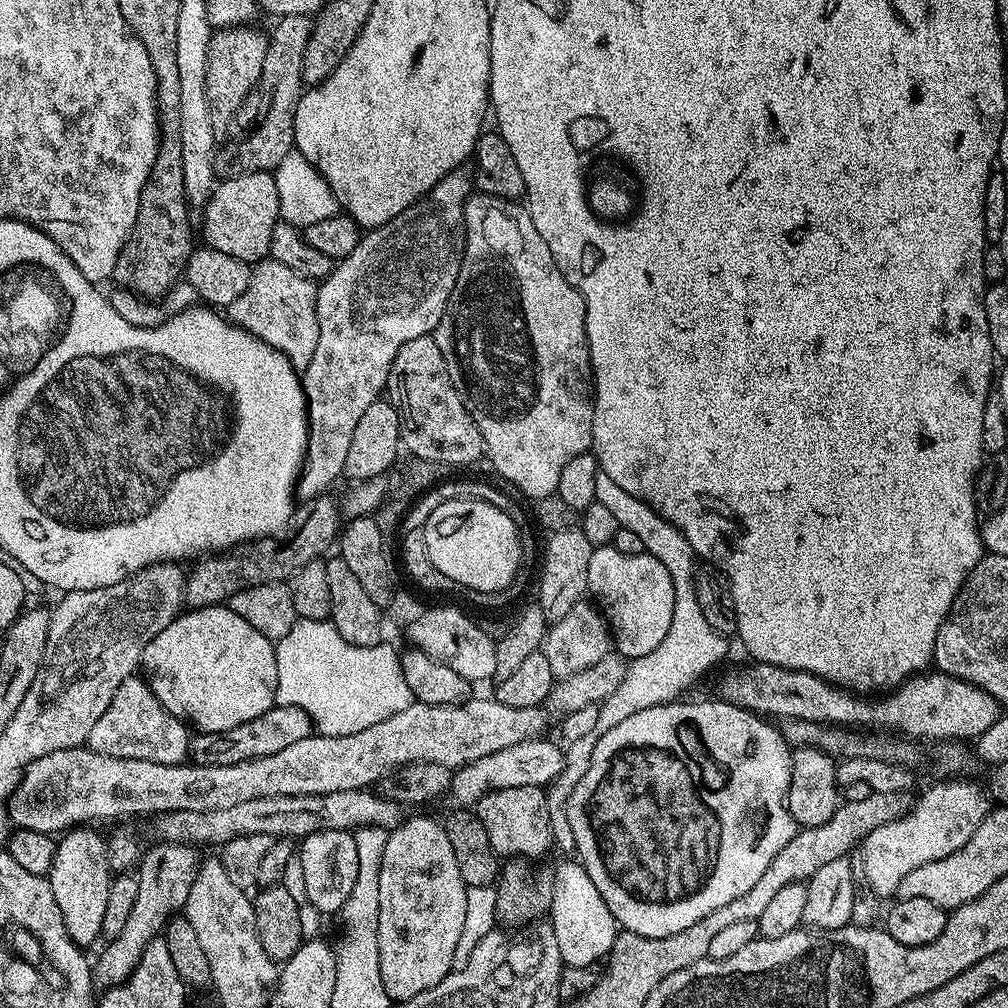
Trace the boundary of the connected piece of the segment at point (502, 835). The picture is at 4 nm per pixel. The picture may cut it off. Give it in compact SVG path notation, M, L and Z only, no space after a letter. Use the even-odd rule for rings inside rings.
M510 786L504 790L487 792L474 806L477 818L486 826L490 837L490 846L494 846L497 856L501 858L540 858L552 844L552 808L548 805L547 791L534 786Z

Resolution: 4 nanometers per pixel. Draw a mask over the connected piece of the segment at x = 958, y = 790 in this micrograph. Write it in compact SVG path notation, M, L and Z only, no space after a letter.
M948 778L936 782L940 784L926 789L920 800L918 796L905 816L886 826L878 826L878 830L870 830L859 851L866 864L870 885L879 898L895 897L902 878L906 878L910 870L918 870L918 866L926 866L926 862L954 854L954 850L966 846L974 830L982 826L994 807L993 801L988 801L989 789L983 783L975 784L964 779L968 778Z

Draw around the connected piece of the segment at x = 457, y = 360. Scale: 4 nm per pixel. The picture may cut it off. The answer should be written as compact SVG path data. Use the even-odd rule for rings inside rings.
M473 194L468 197L464 207L464 261L458 274L458 282L448 299L446 310L438 322L434 333L438 342L438 350L442 350L442 358L446 358L446 370L450 370L450 378L454 382L454 390L462 398L470 418L478 426L484 439L484 450L487 459L492 459L496 472L504 480L509 480L517 488L521 497L529 496L532 502L556 495L558 477L570 458L578 458L578 454L589 451L592 447L592 423L594 422L594 381L592 378L592 359L586 338L586 302L582 294L558 270L554 258L550 254L550 246L542 242L542 234L534 227L527 207L515 200L503 200L497 196Z

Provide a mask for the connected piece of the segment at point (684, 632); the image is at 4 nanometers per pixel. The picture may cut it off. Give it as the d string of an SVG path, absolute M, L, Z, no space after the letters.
M605 472L598 474L596 500L612 511L621 528L638 534L647 555L658 558L658 562L662 562L662 566L670 570L670 582L674 582L674 618L670 618L670 630L666 630L666 638L662 638L657 649L631 661L627 665L621 685L599 705L596 731L567 745L564 760L570 766L587 766L590 754L594 754L596 737L606 734L610 726L618 726L622 718L630 718L630 714L638 714L638 710L650 710L650 706L671 704L681 697L678 695L699 676L706 675L727 654L730 643L729 637L721 636L714 630L714 626L710 626L710 622L706 622L706 617L702 615L702 606L698 606L698 594L694 594L694 574L698 567L698 557L690 542L686 542L682 530L662 518L646 501L639 500L634 494L626 494L626 490L616 485L610 474Z

